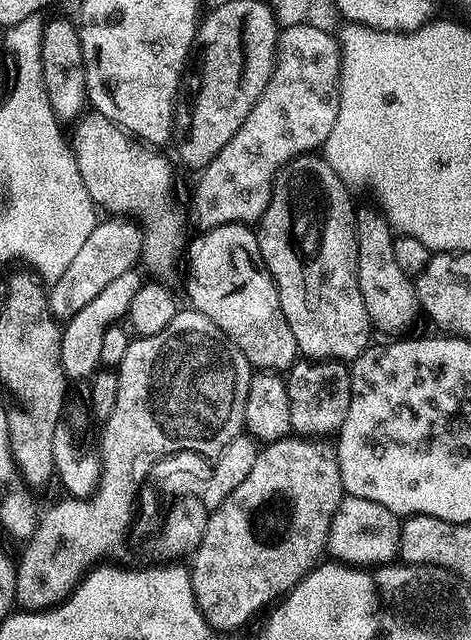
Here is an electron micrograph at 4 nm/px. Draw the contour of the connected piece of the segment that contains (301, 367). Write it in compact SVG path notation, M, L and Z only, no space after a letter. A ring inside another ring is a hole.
M299 360L290 367L284 381L292 408L291 431L311 440L337 435L344 424L344 416L348 416L348 404L352 404L350 366L333 360Z

